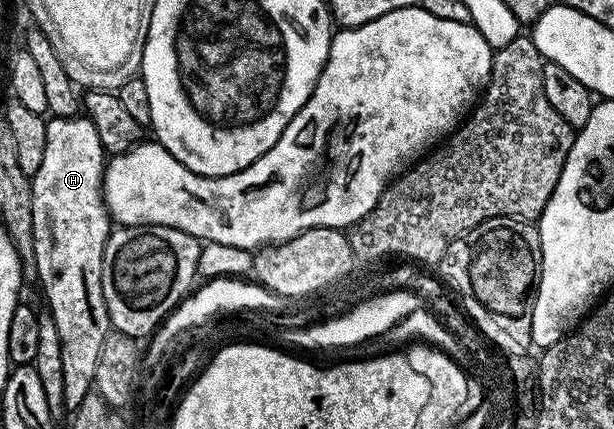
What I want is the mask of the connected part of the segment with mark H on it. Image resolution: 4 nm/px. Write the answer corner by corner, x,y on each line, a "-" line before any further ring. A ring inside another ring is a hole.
72,117
69,119
47,119
47,136
45,137
45,158
41,160
41,169
30,176
31,192
33,193
33,241
35,242
35,275
43,286
43,295
47,298
46,310
55,318
57,333
61,337
61,369
65,373
65,397
64,408
74,413
85,401
85,397
92,394
95,386
95,374
97,373
97,357
101,357
101,345
105,345
105,337
112,330
111,318
105,305
103,296
103,254
107,238
113,230
113,220
107,213
107,203
103,199
103,169
105,166
105,152
101,145
101,137
97,137
97,129
93,129
90,119
86,117

